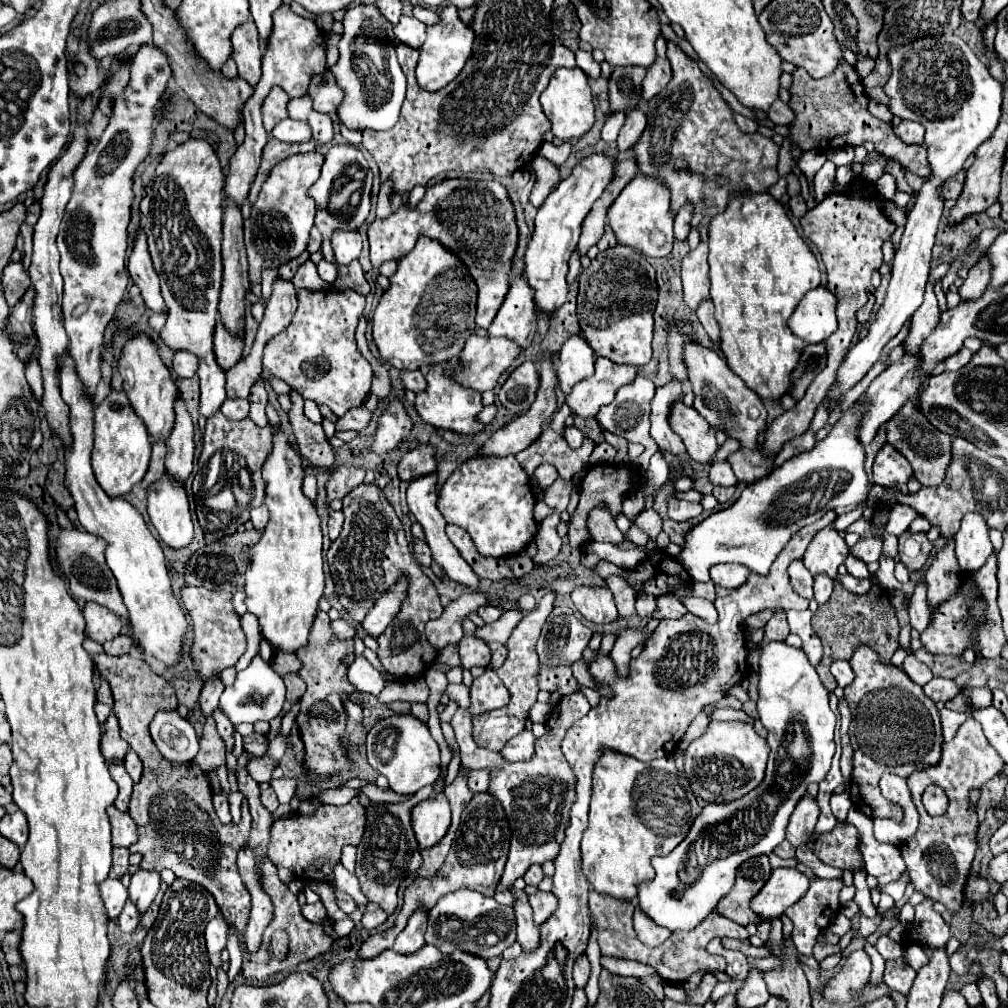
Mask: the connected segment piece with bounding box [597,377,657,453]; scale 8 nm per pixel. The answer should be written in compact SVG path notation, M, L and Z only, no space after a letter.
M637 377L631 385L617 391L611 405L601 407L597 423L601 429L625 437L629 443L641 443L649 451L657 451L649 435L649 403L655 395L653 381Z

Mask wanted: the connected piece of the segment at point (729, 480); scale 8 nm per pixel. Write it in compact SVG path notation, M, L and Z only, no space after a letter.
M719 461L719 463L713 463L711 465L711 469L709 469L709 481L713 485L721 485L721 487L737 485L737 479L733 475L733 469L729 467L727 461Z

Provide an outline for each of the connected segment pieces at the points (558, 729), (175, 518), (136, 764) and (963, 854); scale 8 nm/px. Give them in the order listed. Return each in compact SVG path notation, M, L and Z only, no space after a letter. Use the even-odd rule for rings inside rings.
M583 693L563 695L561 703L553 707L547 723L545 733L535 741L535 755L531 761L519 761L511 763L501 757L501 753L481 749L473 743L471 737L471 715L467 709L457 709L455 717L451 719L451 727L455 729L457 743L461 747L461 765L469 769L487 769L489 775L489 793L493 793L509 819L509 827L513 831L511 835L511 849L509 859L503 871L501 889L507 889L515 879L525 875L525 871L531 865L543 865L545 861L555 861L559 855L559 845L565 839L565 829L569 827L569 807L575 799L575 775L569 767L567 759L561 753L561 739L565 731L575 723L579 717L583 717L591 709L589 701Z
M167 475L147 491L147 511L159 537L171 549L183 549L193 539L193 521L187 493L181 483Z
M129 751L129 753L127 753L127 757L125 757L125 769L127 769L127 773L131 775L131 779L137 783L139 777L141 777L143 765L141 765L141 759L137 757L135 751Z
M967 719L953 741L943 745L943 755L941 761L935 767L925 767L921 771L915 771L907 777L909 781L909 791L913 797L913 803L921 815L919 819L919 829L913 835L913 839L907 839L901 843L901 857L907 865L909 881L915 885L919 893L925 897L939 901L947 907L949 913L957 913L963 905L963 889L965 889L965 879L969 877L971 863L975 857L977 849L977 811L975 805L971 805L971 791L981 789L983 783L987 783L991 777L995 777L1005 763L1001 763L1001 757L989 741L985 739L981 725L975 719ZM927 785L939 785L947 791L949 795L949 809L941 817L931 817L927 815L921 795Z

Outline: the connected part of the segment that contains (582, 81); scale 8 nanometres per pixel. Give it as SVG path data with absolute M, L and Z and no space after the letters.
M579 67L557 69L553 73L547 89L541 93L541 105L543 105L543 113L551 121L553 135L561 141L573 141L573 139L583 137L595 123L595 107L593 107L593 95L591 95L589 79Z

